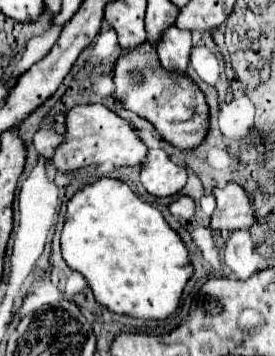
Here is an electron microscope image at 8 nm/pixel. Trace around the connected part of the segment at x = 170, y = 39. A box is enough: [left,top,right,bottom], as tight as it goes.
[156,26,192,72]

